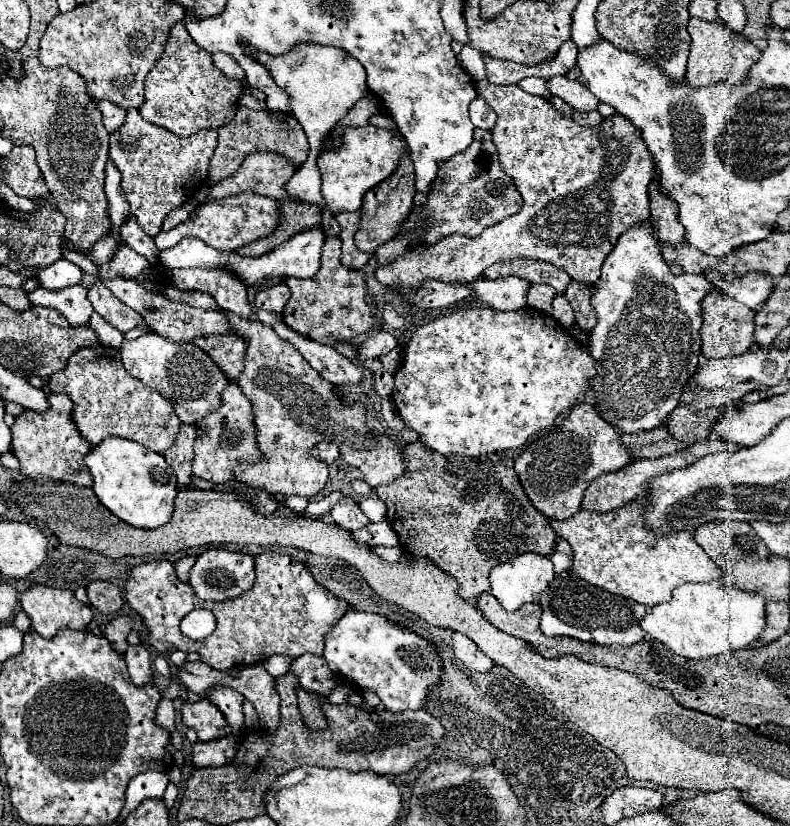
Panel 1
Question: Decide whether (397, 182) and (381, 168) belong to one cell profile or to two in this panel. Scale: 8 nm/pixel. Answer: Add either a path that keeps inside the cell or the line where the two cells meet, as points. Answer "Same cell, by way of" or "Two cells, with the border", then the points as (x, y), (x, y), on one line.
Two cells, with the border (359, 210), (362, 208), (364, 195), (370, 189), (376, 188), (376, 185), (382, 183), (384, 179), (387, 179), (394, 172), (401, 156), (406, 152)

